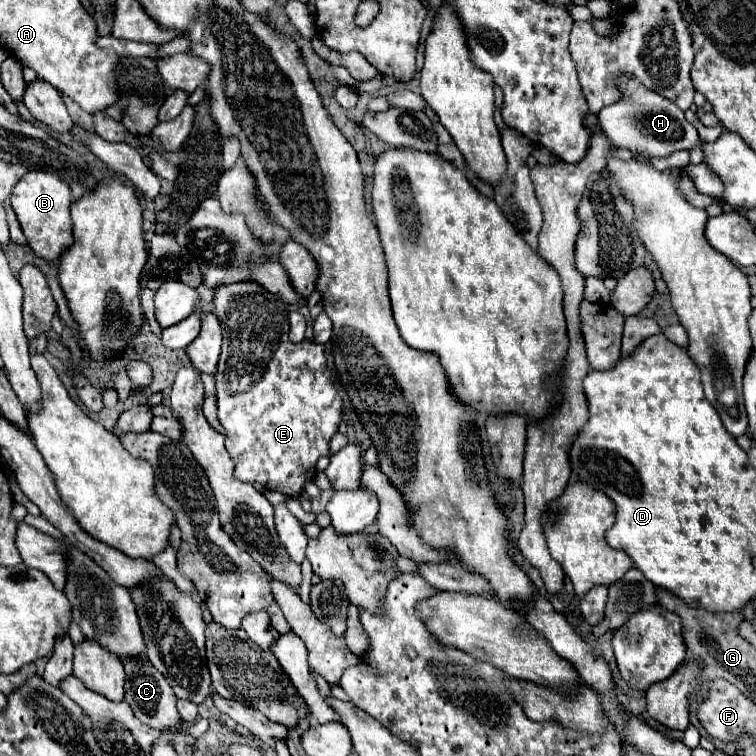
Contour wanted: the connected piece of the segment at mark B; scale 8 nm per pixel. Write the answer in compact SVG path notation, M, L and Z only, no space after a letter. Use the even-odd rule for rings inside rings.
M28 171L24 179L16 183L10 201L32 251L46 261L60 259L60 255L72 245L72 219L70 219L72 199L68 183L62 181L58 175L46 171Z

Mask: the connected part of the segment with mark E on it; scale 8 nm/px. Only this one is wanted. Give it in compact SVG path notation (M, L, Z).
M254 281L230 283L230 285L224 285L224 287L218 287L214 291L214 313L220 319L220 325L222 325L222 331L224 331L222 355L220 355L218 371L214 375L216 377L216 389L218 389L218 419L226 427L226 449L228 449L230 457L236 463L236 479L246 481L246 483L262 483L266 489L280 491L280 493L284 493L288 497L296 497L296 495L300 495L304 491L304 485L314 479L314 475L316 475L316 461L320 457L328 457L330 455L330 439L338 433L338 425L342 421L344 403L342 403L342 397L336 391L330 367L326 365L324 345L312 343L308 339L300 341L300 343L292 343L288 339L288 307L284 305L284 301L276 299L276 295L268 293L262 285L258 285Z

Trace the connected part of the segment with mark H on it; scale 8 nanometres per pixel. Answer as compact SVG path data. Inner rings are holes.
M622 75L620 79L622 79L622 85L628 97L614 105L604 107L598 113L598 123L614 145L622 149L630 149L634 153L652 155L652 157L666 157L678 149L690 151L696 145L700 145L698 131L686 121L684 111L680 111L676 103L664 99L662 95L648 91L646 87L640 87L640 83L636 83L636 79L632 77Z

